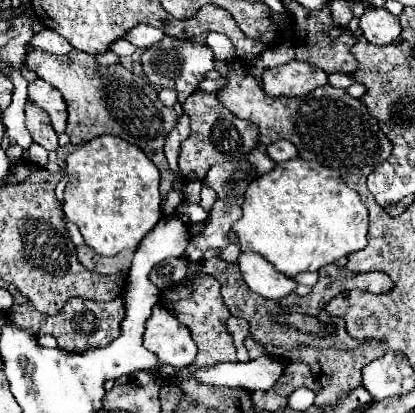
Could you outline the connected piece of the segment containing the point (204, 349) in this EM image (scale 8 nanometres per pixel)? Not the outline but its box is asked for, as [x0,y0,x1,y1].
[172,273,236,367]

